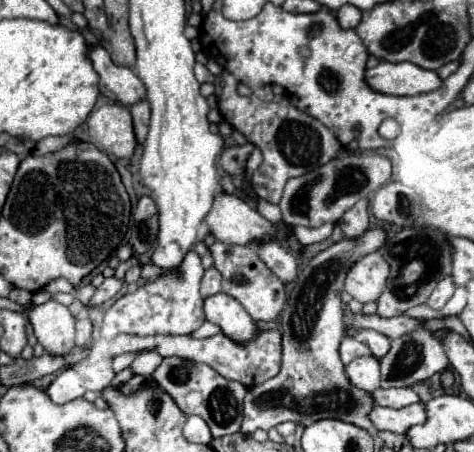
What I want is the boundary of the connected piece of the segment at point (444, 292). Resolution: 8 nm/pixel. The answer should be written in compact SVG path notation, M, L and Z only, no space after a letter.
M446 275L446 279L440 279L440 281L438 281L438 287L432 291L432 295L430 295L430 299L428 299L428 305L430 305L432 309L436 309L436 311L442 309L442 307L448 303L448 299L452 297L454 289L456 289L454 279L452 279L450 275Z

